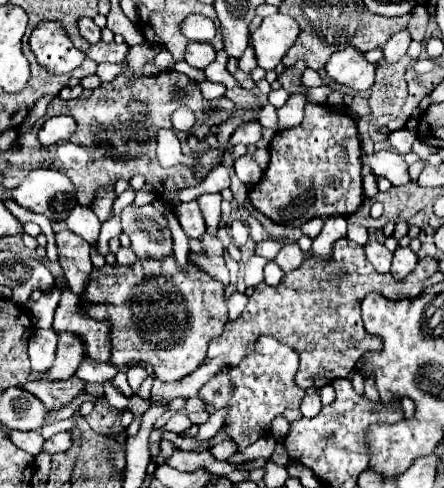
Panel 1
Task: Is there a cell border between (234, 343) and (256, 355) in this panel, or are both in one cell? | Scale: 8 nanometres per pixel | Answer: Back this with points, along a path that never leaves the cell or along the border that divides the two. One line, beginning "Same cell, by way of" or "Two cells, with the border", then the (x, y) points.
Two cells, with the border (223, 369), (228, 365), (239, 365), (240, 361), (244, 358), (246, 349), (251, 347), (252, 343), (259, 339), (259, 336), (272, 336), (281, 342)

